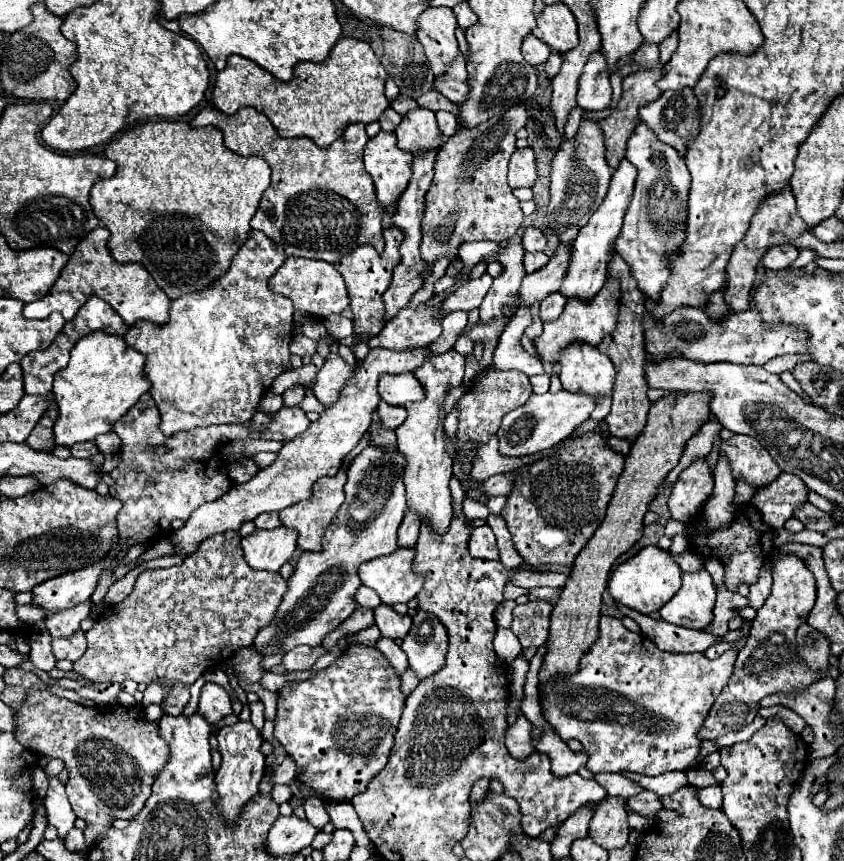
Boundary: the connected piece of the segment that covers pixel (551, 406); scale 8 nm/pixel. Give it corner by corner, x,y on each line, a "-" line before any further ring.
560,390
556,394
552,392
546,392
542,396
532,394
524,406
508,412
502,418
502,426
498,430
500,454
502,456
524,456
524,454
536,454
536,452
556,446
564,438
572,436
574,430
590,418
596,404
598,400
594,396
590,398
590,394
584,394
584,392

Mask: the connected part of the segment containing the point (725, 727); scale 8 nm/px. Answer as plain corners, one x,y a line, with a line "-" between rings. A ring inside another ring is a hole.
774,548
768,558
772,560
772,592
752,620
748,642
738,652
732,678
712,704
710,714
698,730
700,740
716,740
730,730
750,724
764,696
806,688
818,680
816,674
808,674
808,670
804,670
804,662
800,662
796,654
796,628
808,620
808,612
816,602
816,578
808,564
796,554

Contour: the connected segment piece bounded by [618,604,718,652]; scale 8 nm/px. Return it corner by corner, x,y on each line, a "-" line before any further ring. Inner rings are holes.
620,606
622,614
628,614
634,618
646,638
650,638
660,650
672,650
672,652
704,652
708,646
716,644
718,638
712,634
706,634
702,630
692,630
684,626
672,626
664,620
652,620
650,616
638,614
636,610
628,610
626,606

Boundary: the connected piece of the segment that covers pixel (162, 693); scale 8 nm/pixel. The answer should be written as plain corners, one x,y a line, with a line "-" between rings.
156,680
156,682
148,684
148,688
144,690
143,694
142,706
148,706
153,703
161,705
168,695
168,690
164,687
164,684
160,684
160,682

